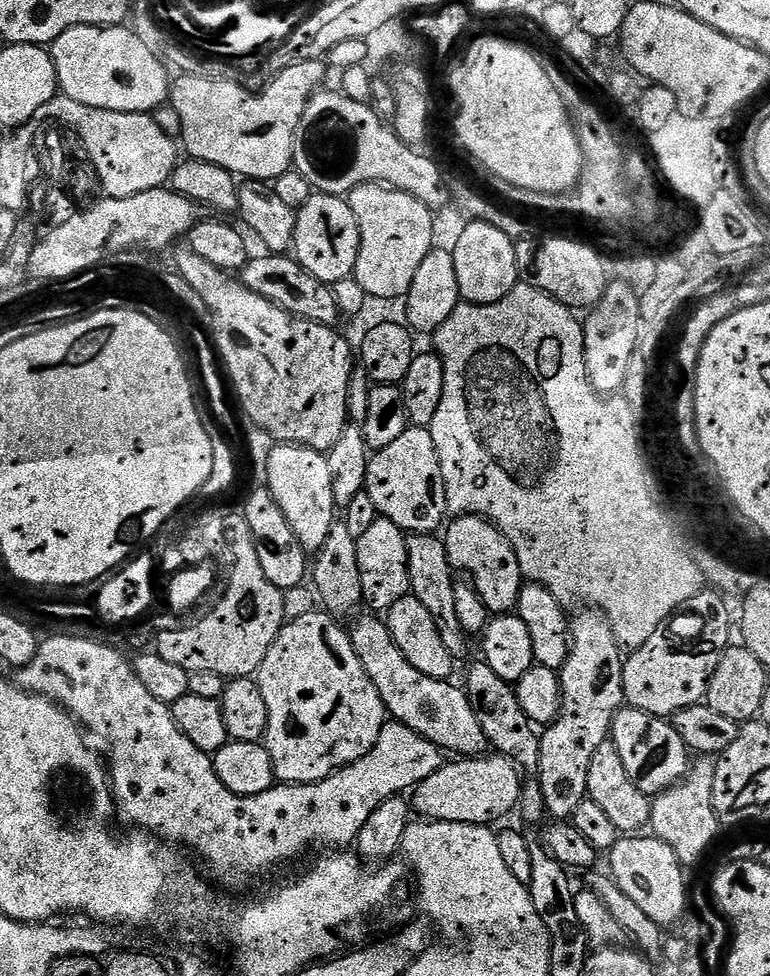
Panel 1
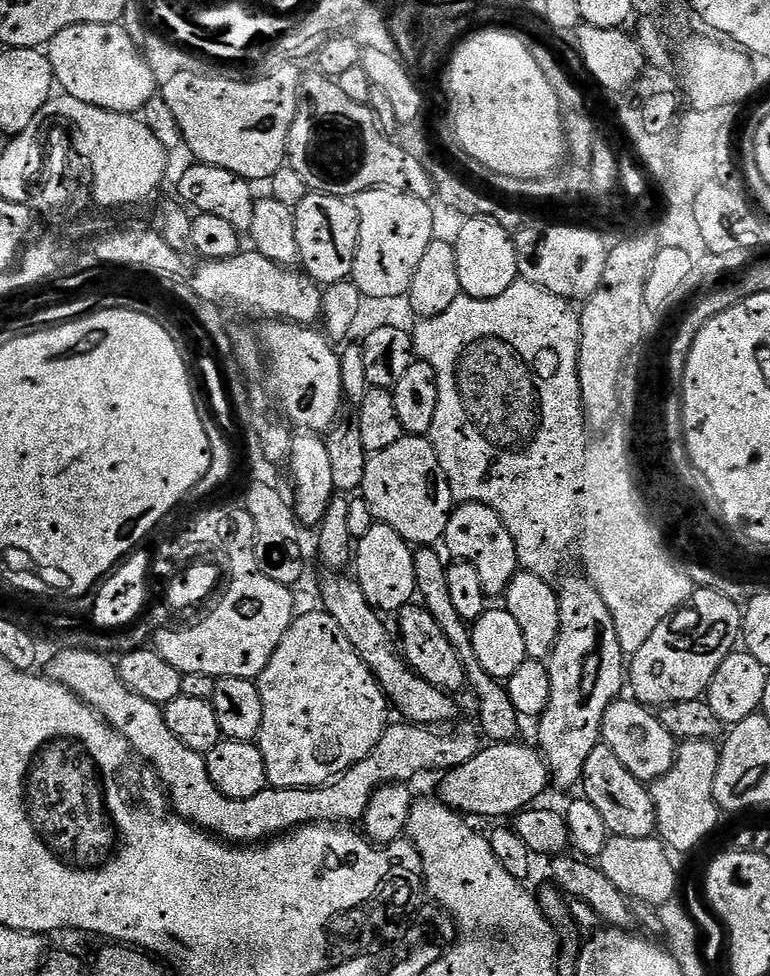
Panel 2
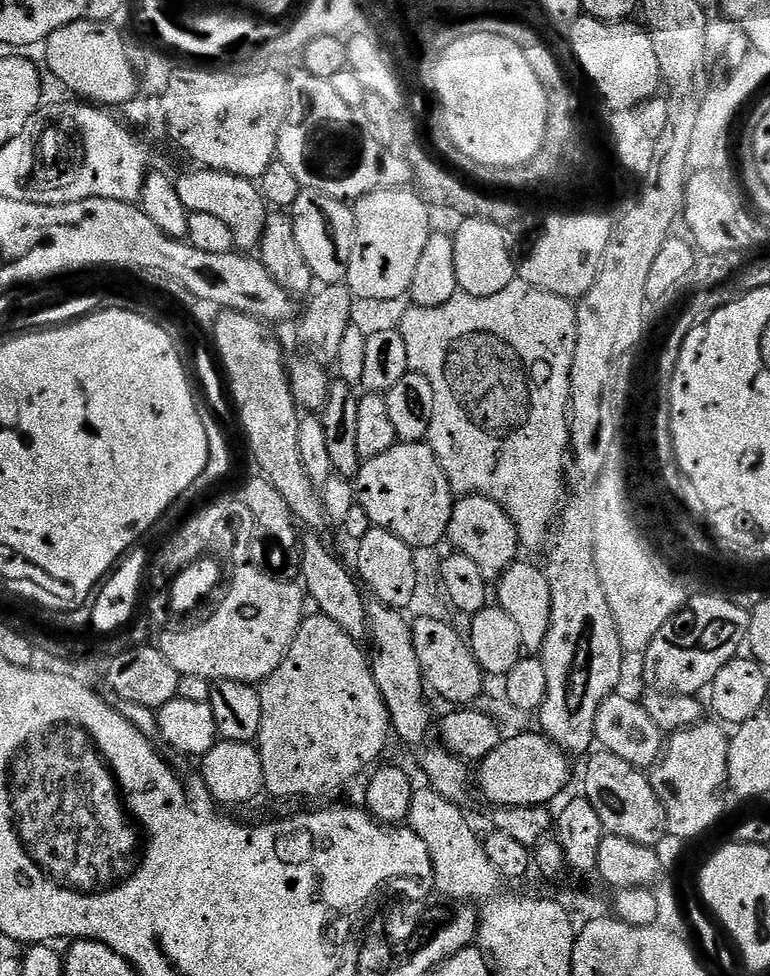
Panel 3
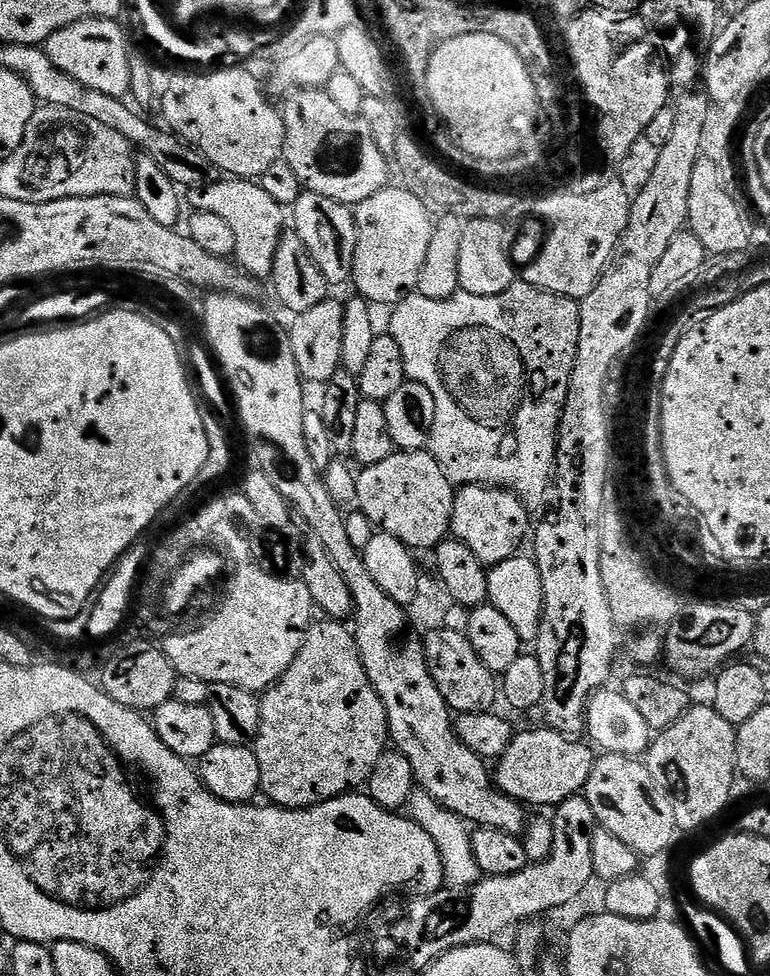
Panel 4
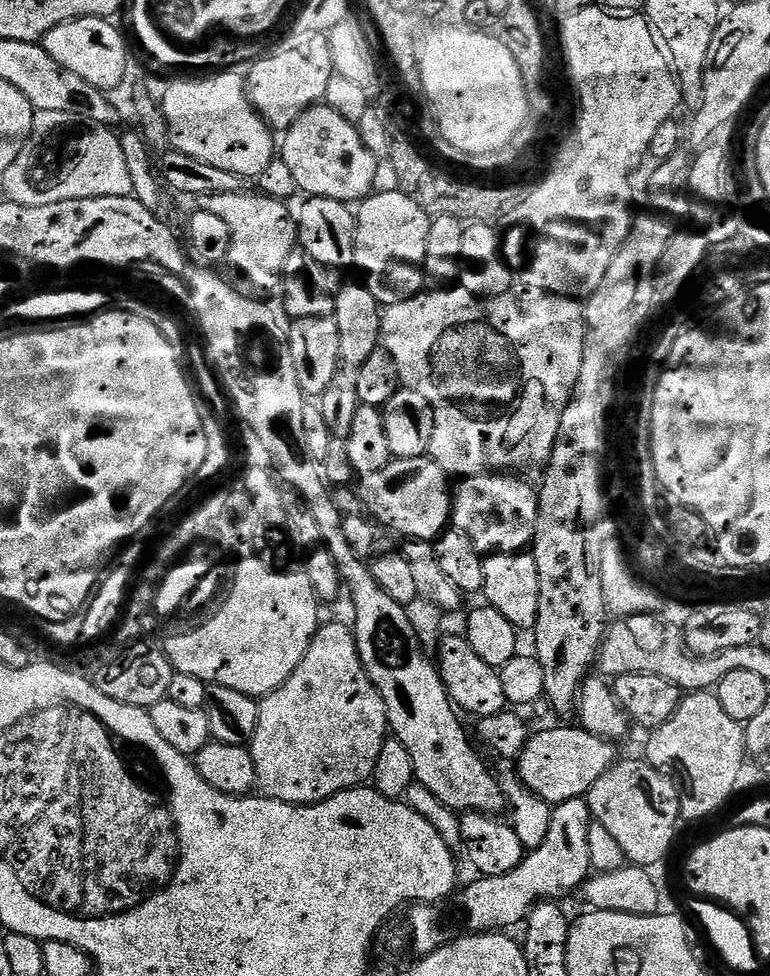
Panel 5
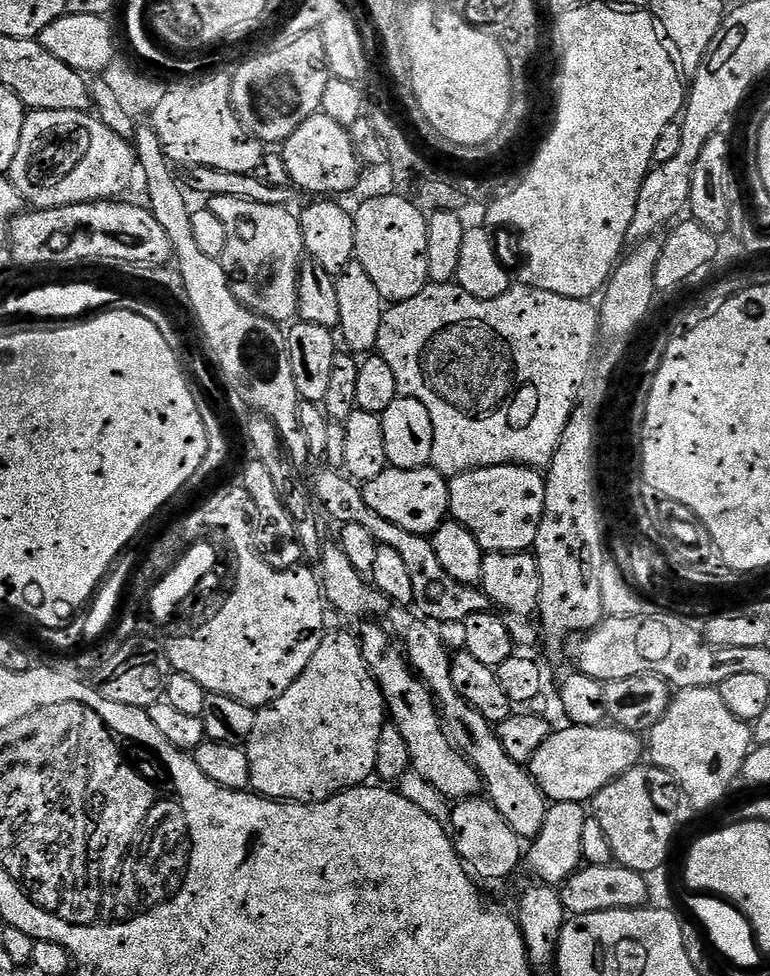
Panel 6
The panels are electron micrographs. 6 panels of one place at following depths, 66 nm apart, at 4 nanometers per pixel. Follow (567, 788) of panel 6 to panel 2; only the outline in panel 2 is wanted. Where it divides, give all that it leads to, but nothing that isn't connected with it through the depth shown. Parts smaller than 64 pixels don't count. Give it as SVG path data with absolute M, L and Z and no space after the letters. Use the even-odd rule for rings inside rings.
M492 742L462 766L449 768L443 773L438 799L465 817L515 817L525 808L535 805L544 791L549 791L548 764L535 747L527 748L521 742Z

